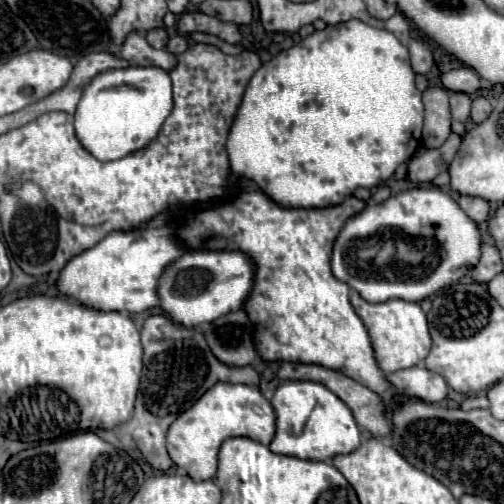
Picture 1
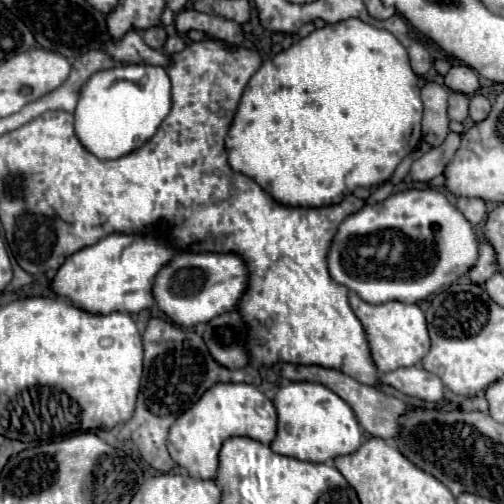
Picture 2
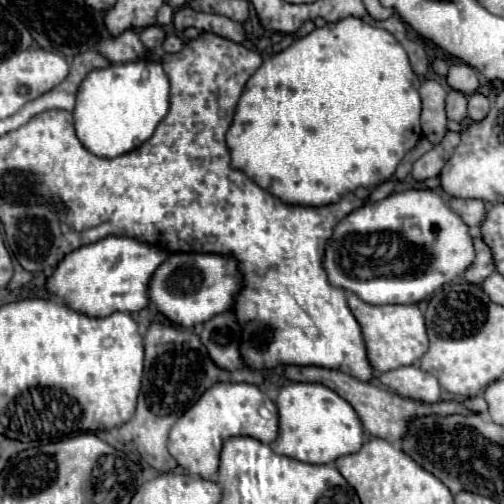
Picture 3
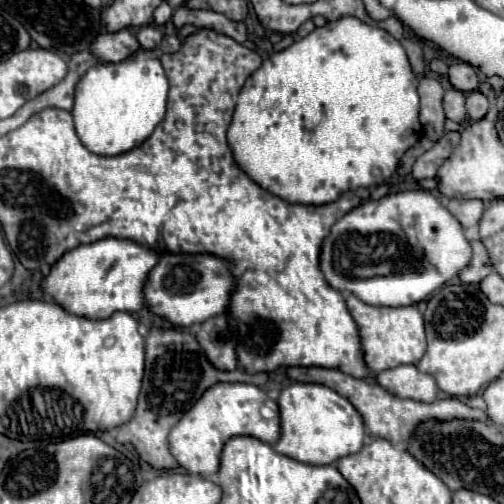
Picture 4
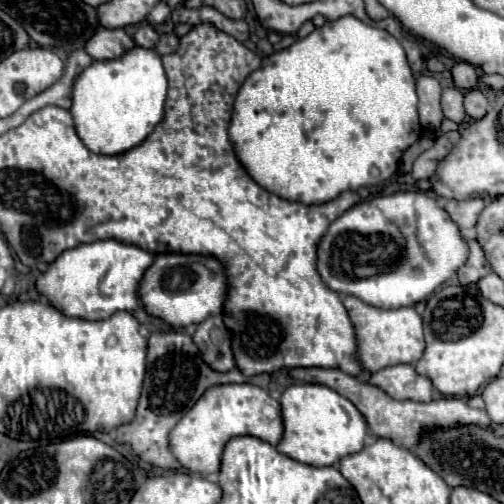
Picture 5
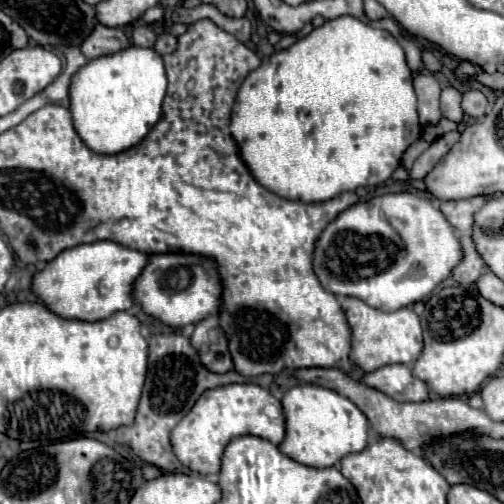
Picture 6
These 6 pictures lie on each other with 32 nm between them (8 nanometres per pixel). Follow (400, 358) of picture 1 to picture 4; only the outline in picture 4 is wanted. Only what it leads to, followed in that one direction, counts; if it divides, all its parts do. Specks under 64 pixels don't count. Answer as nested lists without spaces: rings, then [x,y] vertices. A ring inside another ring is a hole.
[[[344,294],[344,300],[360,332],[364,362],[374,374],[400,364],[418,364],[418,360],[426,352],[426,336],[424,336],[424,320],[422,314],[416,310],[416,306],[400,306],[400,308],[370,306],[358,300],[354,294],[350,296]]]

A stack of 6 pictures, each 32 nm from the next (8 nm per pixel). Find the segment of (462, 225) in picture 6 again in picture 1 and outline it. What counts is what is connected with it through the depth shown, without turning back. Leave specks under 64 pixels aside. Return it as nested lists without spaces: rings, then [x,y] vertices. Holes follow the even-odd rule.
[[[462,196],[458,198],[458,204],[460,208],[472,216],[472,220],[476,220],[476,224],[482,224],[490,218],[490,204],[484,200],[484,198],[470,198],[470,196]]]

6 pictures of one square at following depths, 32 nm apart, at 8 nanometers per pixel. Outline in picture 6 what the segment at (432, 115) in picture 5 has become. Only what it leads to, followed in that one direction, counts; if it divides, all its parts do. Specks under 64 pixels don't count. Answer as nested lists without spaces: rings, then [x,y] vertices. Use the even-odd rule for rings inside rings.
[[[416,74],[414,76],[414,90],[418,96],[418,114],[420,114],[420,124],[436,124],[442,114],[438,106],[440,98],[440,84],[432,74]]]

